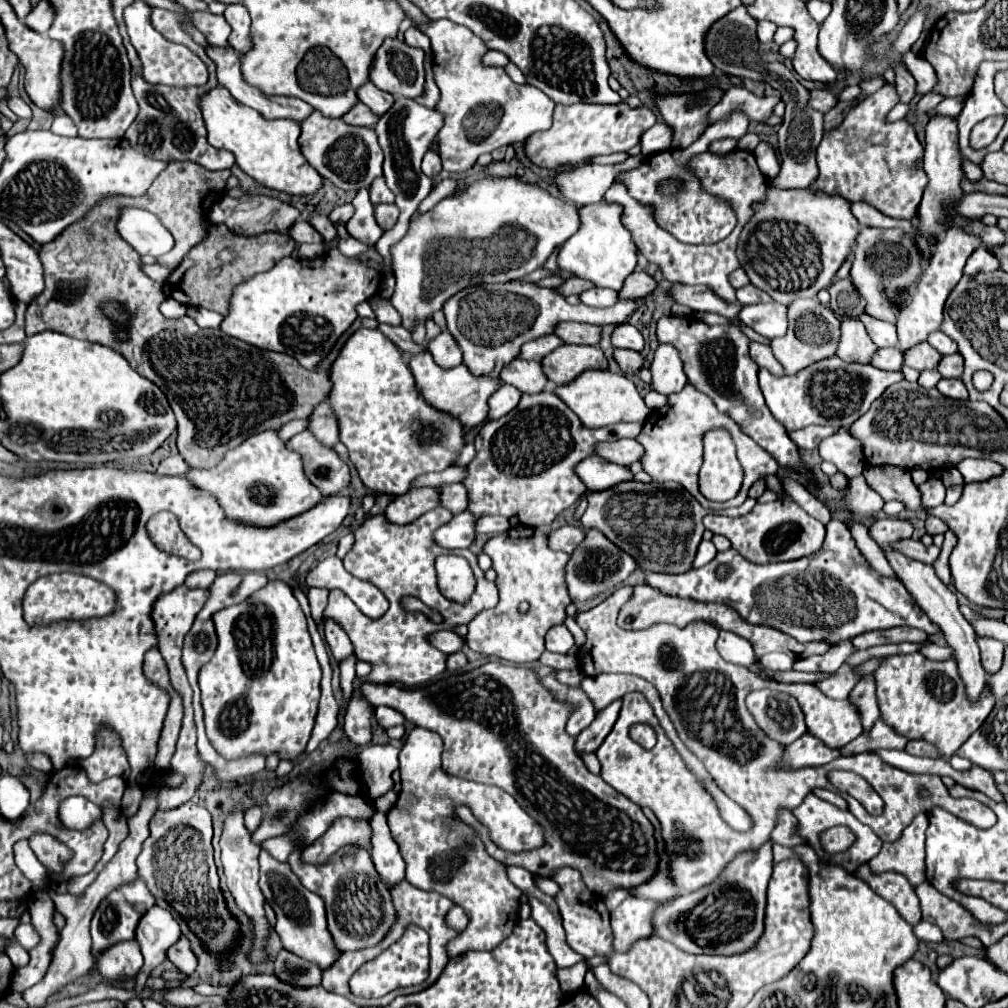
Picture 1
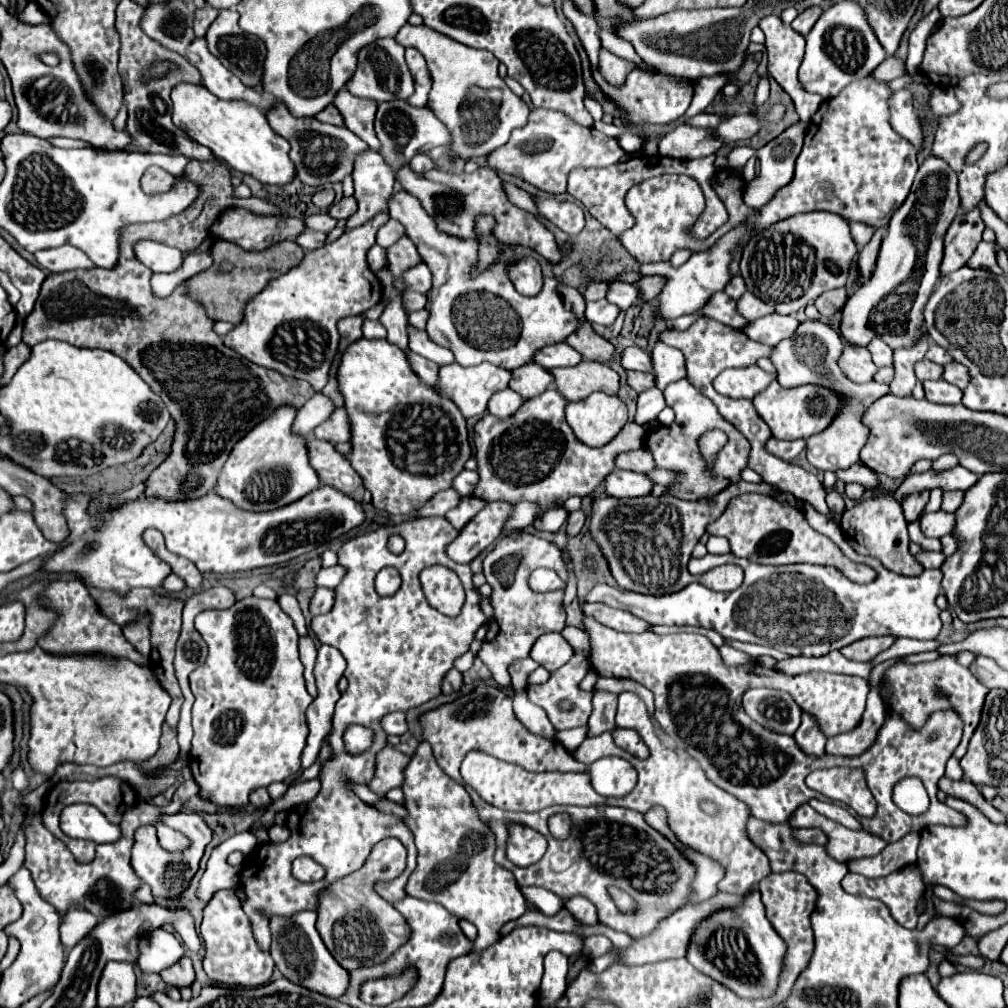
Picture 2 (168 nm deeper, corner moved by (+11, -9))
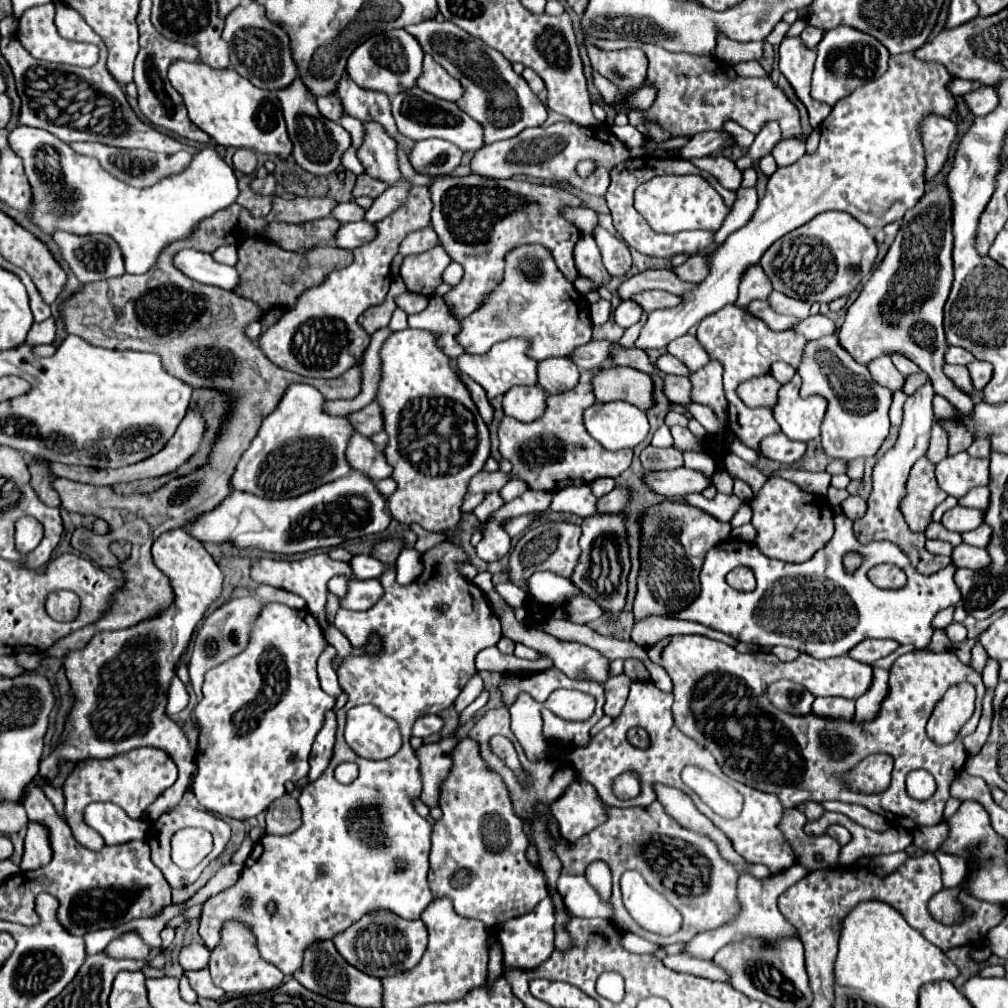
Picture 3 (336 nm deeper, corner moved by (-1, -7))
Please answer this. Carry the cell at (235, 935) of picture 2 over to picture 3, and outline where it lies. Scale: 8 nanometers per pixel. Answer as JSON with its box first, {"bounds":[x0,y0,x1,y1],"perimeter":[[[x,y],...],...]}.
{"bounds":[208,921,284,995],"perimeter":[[[224,921],[224,929],[220,931],[220,945],[210,951],[210,963],[208,963],[210,975],[214,985],[224,989],[230,995],[244,995],[248,991],[270,991],[282,985],[284,973],[276,969],[274,965],[268,965],[260,957],[260,951],[256,949],[256,939],[240,921]]]}

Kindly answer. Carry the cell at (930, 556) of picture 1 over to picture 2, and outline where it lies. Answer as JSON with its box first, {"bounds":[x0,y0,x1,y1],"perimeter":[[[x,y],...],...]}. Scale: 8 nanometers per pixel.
{"bounds":[916,551,946,569],"perimeter":[[[924,551],[924,553],[916,555],[916,559],[920,559],[920,563],[924,563],[926,569],[938,569],[938,567],[942,567],[942,563],[946,561],[946,555],[944,555],[944,553]]]}

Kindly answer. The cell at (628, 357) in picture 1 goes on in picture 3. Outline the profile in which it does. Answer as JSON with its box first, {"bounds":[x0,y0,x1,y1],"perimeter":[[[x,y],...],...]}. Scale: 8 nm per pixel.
{"bounds":[664,375,690,403],"perimeter":[[[664,375],[664,393],[672,403],[690,403],[690,379]]]}

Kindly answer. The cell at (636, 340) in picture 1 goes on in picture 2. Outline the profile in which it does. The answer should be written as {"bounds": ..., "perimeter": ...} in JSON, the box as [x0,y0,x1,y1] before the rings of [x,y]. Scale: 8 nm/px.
{"bounds":[622,347,652,371],"perimeter":[[[628,347],[622,353],[622,365],[624,369],[634,369],[634,371],[652,371],[652,359],[646,351],[638,347]]]}

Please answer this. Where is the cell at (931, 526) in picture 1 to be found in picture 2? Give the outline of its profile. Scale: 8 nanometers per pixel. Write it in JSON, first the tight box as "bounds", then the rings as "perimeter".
{"bounds":[920,511,956,537],"perimeter":[[[936,511],[936,513],[926,513],[920,519],[922,525],[922,533],[926,537],[944,537],[948,533],[954,531],[956,527],[956,515],[954,513],[946,513],[946,511]]]}

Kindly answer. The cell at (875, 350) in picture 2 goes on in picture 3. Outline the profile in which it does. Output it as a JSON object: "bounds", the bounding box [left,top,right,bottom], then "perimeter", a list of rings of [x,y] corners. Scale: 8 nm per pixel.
{"bounds":[890,355,920,375],"perimeter":[[[890,355],[890,359],[892,359],[892,363],[896,365],[896,369],[902,373],[902,375],[910,375],[910,373],[916,373],[916,371],[920,371],[912,361],[908,361],[904,355]]]}

